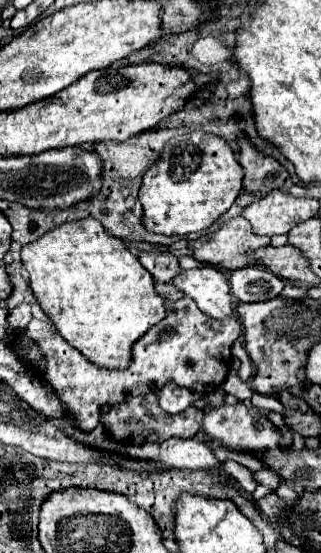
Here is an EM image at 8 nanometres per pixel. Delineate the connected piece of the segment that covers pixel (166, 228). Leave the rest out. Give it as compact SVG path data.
M187 132L171 138L161 150L159 158L143 176L143 186L139 190L139 202L143 204L143 224L147 230L165 236L185 236L189 232L199 232L209 228L221 214L225 214L243 188L243 166L235 158L229 144L215 134Z

